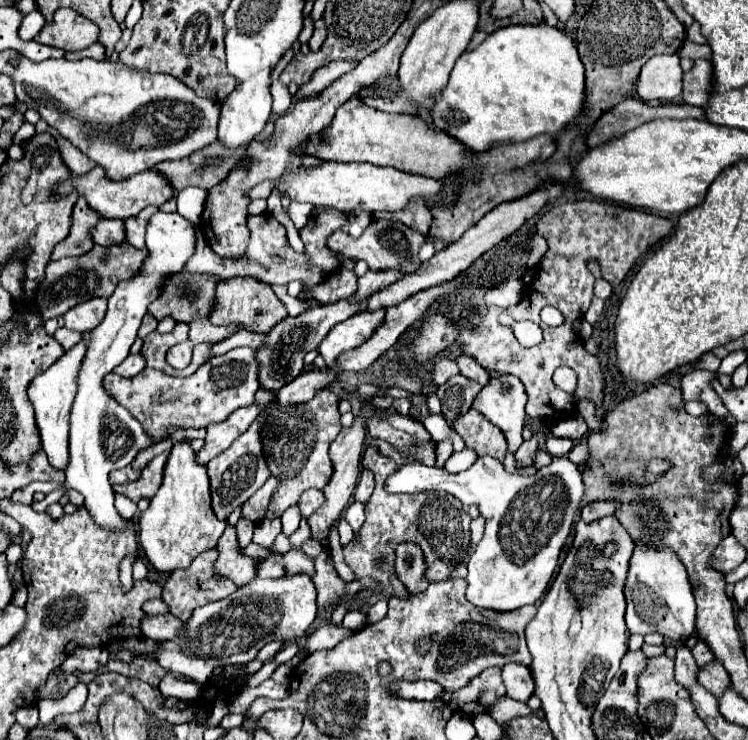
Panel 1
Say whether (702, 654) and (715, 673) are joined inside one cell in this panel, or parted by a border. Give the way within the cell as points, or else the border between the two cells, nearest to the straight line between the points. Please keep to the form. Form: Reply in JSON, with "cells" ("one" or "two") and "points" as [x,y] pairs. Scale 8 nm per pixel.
{"cells":"two","points":[[700,668],[707,666],[709,663],[711,663],[711,661],[713,661],[714,658]]}

